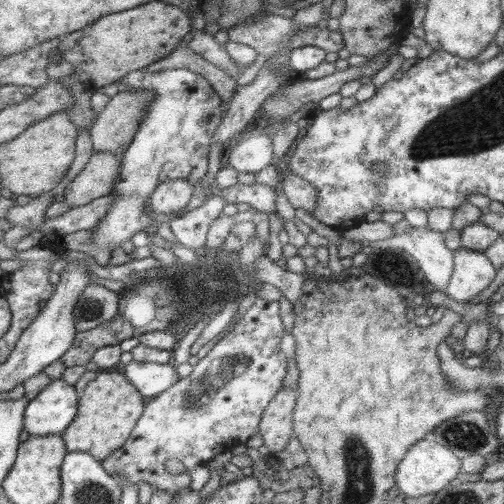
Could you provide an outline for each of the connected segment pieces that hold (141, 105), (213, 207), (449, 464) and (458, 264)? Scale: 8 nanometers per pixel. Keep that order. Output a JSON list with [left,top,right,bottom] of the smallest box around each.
[[90,90,153,156],[170,196,226,250],[396,437,462,498],[444,247,497,303]]

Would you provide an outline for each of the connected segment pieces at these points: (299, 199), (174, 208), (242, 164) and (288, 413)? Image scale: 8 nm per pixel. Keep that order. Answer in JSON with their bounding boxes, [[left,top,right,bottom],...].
[[281,172,318,214],[150,179,195,215],[226,133,274,174],[259,387,299,453]]

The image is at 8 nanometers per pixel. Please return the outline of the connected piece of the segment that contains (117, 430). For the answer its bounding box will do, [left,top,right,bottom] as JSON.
[62,371,147,462]

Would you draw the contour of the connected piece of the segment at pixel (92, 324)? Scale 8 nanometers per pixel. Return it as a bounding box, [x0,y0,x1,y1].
[72,282,119,332]

